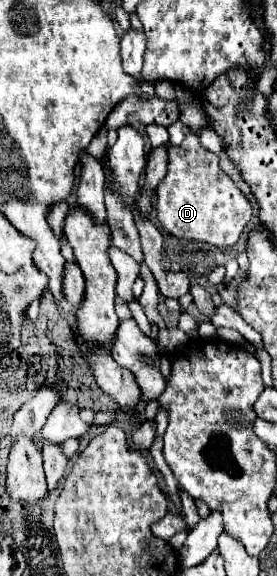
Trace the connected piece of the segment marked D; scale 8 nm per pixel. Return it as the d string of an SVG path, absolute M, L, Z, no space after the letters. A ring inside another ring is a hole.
M186 135L180 145L168 149L168 173L156 187L154 201L160 225L174 237L204 241L216 247L232 247L252 217L252 203L222 171L218 155L204 149L196 135Z

